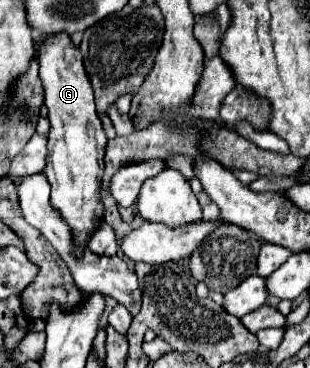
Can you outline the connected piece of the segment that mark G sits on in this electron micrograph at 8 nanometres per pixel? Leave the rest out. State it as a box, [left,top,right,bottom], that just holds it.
[39,32,107,244]

